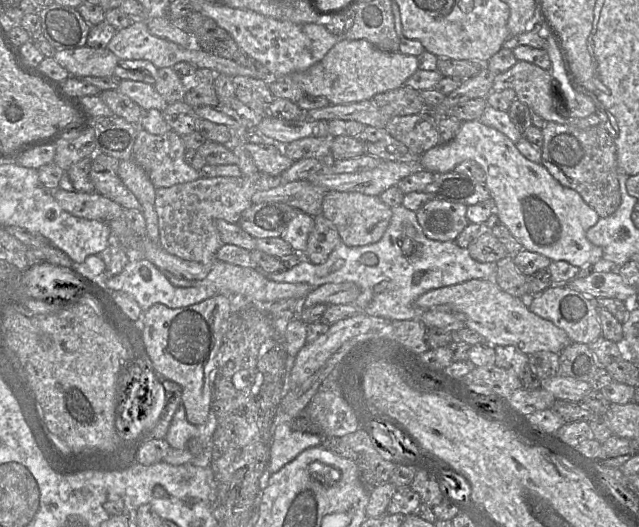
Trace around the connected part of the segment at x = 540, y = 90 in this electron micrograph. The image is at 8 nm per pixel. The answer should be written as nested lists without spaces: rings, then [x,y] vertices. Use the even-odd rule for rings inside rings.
[[[517,61],[512,68],[495,76],[492,84],[492,91],[501,91],[503,89],[514,90],[517,99],[527,105],[530,110],[534,111],[545,121],[570,125],[580,129],[593,127],[602,123],[601,117],[597,111],[595,114],[586,118],[562,117],[559,112],[564,113],[564,108],[561,107],[560,101],[554,94],[554,79],[550,71],[529,62]]]

